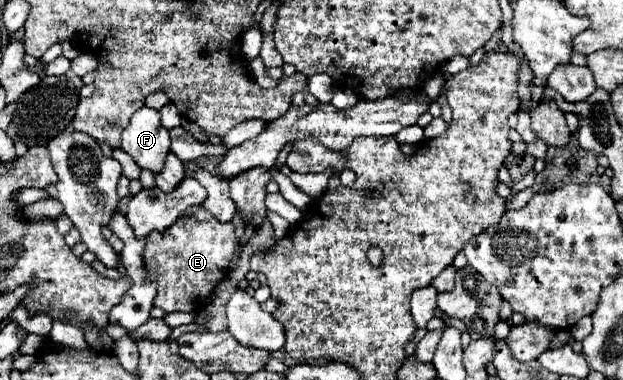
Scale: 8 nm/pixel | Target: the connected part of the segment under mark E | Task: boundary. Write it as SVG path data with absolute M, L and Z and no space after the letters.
M204 208L194 210L190 216L180 218L164 232L148 234L144 248L144 264L148 278L158 284L154 306L164 312L202 312L208 296L226 278L230 260L236 248L236 234L232 222L218 222Z

